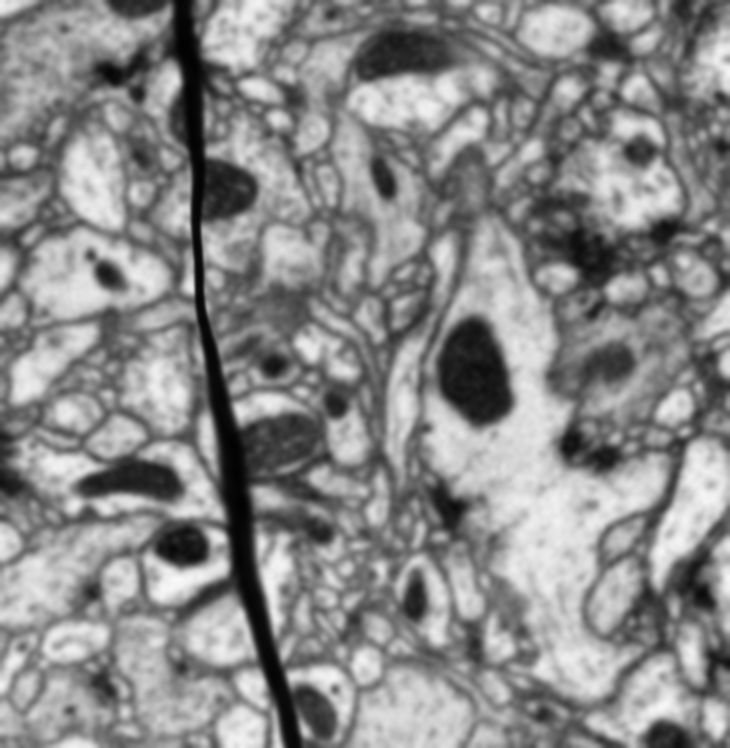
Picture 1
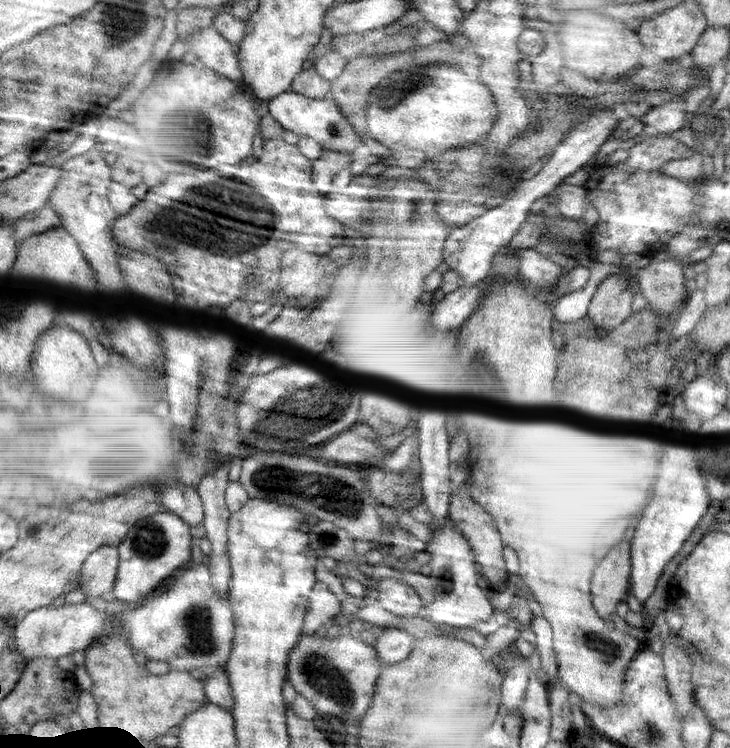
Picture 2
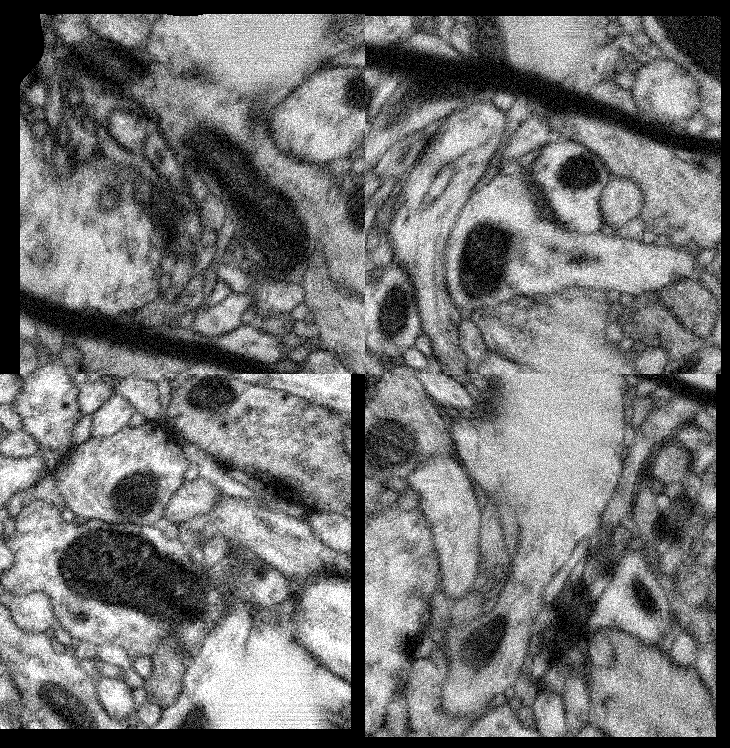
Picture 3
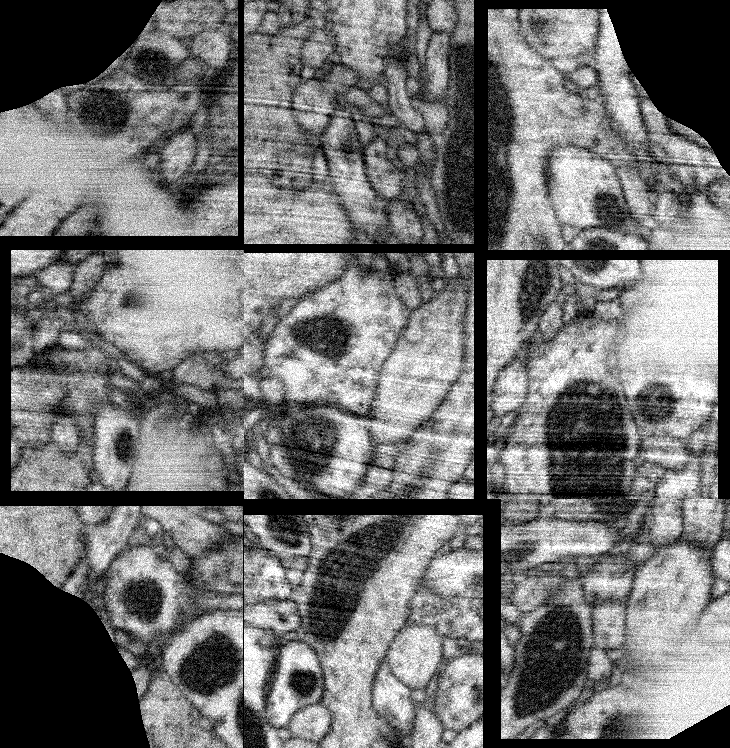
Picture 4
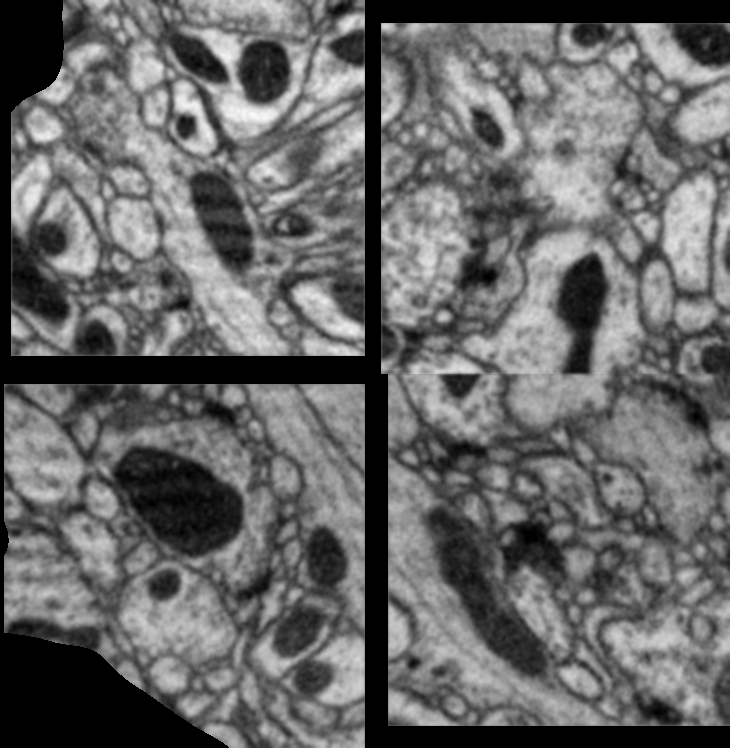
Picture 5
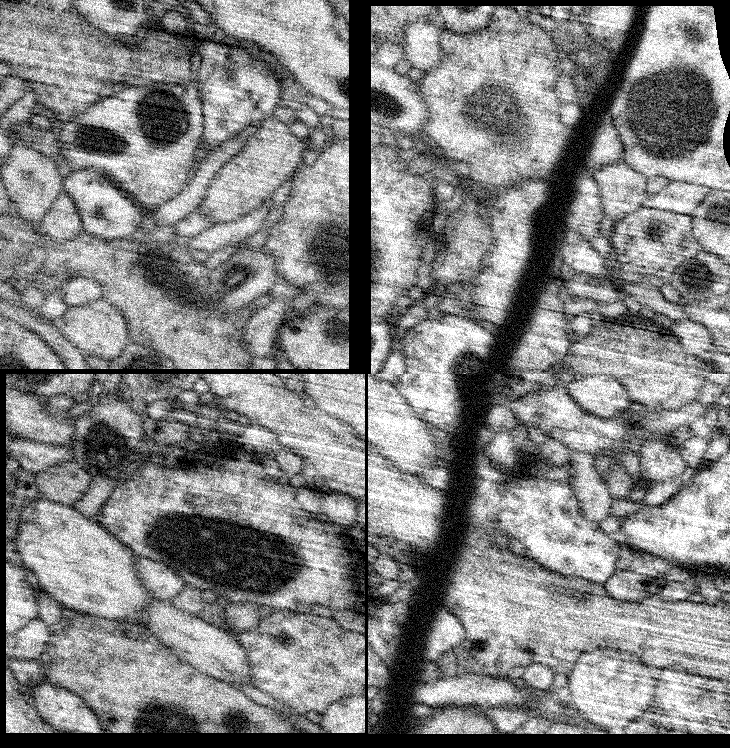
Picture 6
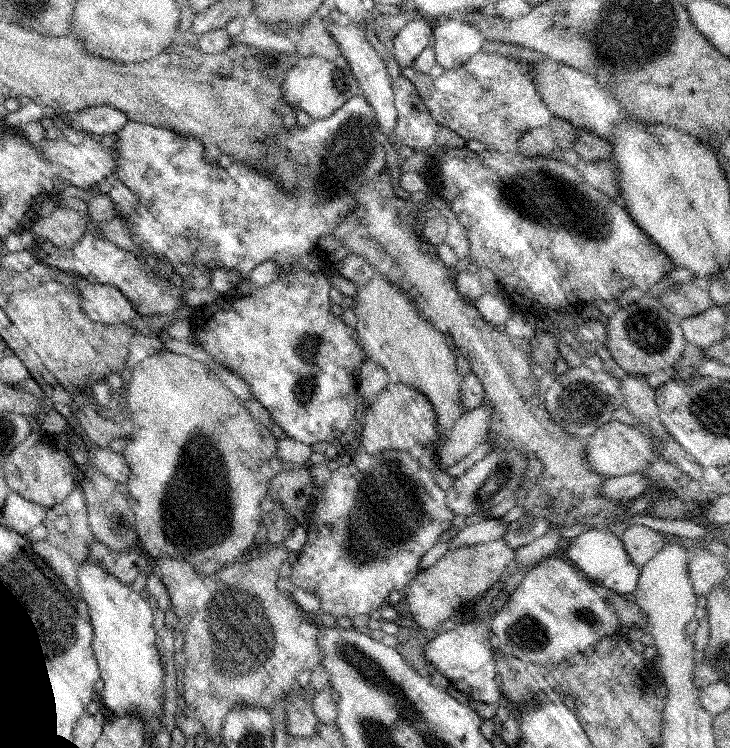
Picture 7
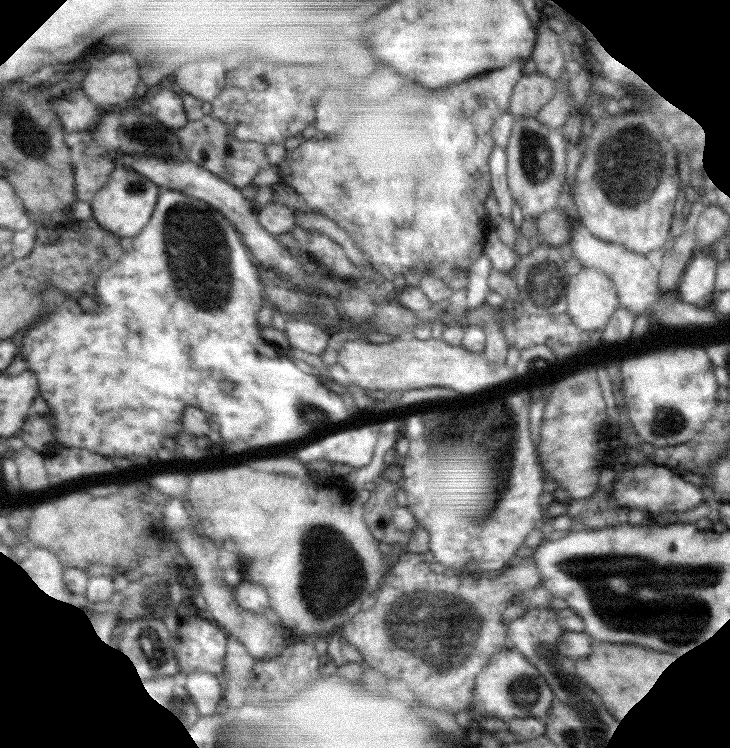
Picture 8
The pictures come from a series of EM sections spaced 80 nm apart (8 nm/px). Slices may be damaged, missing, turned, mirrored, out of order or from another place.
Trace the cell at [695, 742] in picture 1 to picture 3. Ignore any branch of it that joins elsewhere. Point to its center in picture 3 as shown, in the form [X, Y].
[432, 726]

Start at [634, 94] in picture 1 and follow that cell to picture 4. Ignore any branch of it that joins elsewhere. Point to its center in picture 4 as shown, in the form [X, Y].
[440, 15]

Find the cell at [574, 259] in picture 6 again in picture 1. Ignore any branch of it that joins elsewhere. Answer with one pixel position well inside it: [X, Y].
[676, 407]

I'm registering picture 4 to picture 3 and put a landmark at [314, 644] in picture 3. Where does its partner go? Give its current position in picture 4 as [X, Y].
[642, 594]

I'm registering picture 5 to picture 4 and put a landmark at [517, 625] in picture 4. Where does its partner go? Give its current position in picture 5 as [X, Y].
[83, 292]

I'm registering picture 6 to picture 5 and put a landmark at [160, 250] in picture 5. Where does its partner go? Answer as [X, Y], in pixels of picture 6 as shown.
[127, 343]

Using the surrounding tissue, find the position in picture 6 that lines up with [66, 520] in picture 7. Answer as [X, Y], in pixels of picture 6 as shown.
[625, 196]

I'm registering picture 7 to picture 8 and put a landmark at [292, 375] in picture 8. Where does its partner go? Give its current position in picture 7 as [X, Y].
[319, 297]

